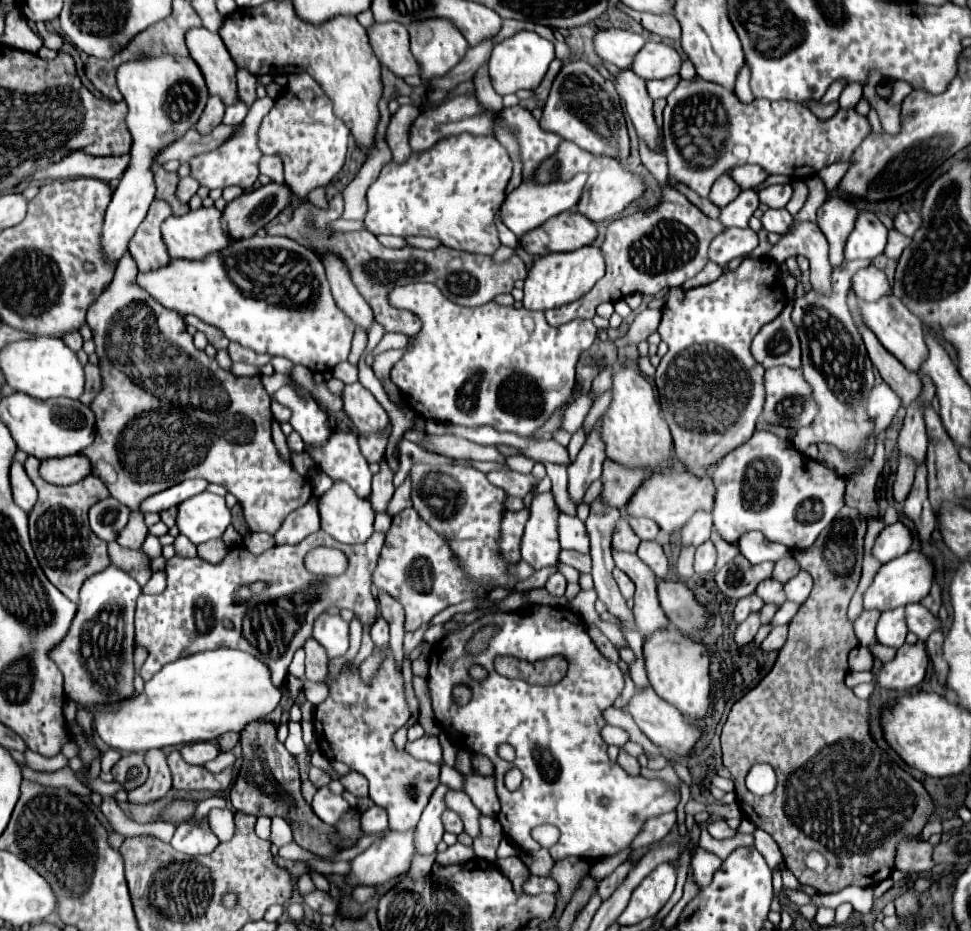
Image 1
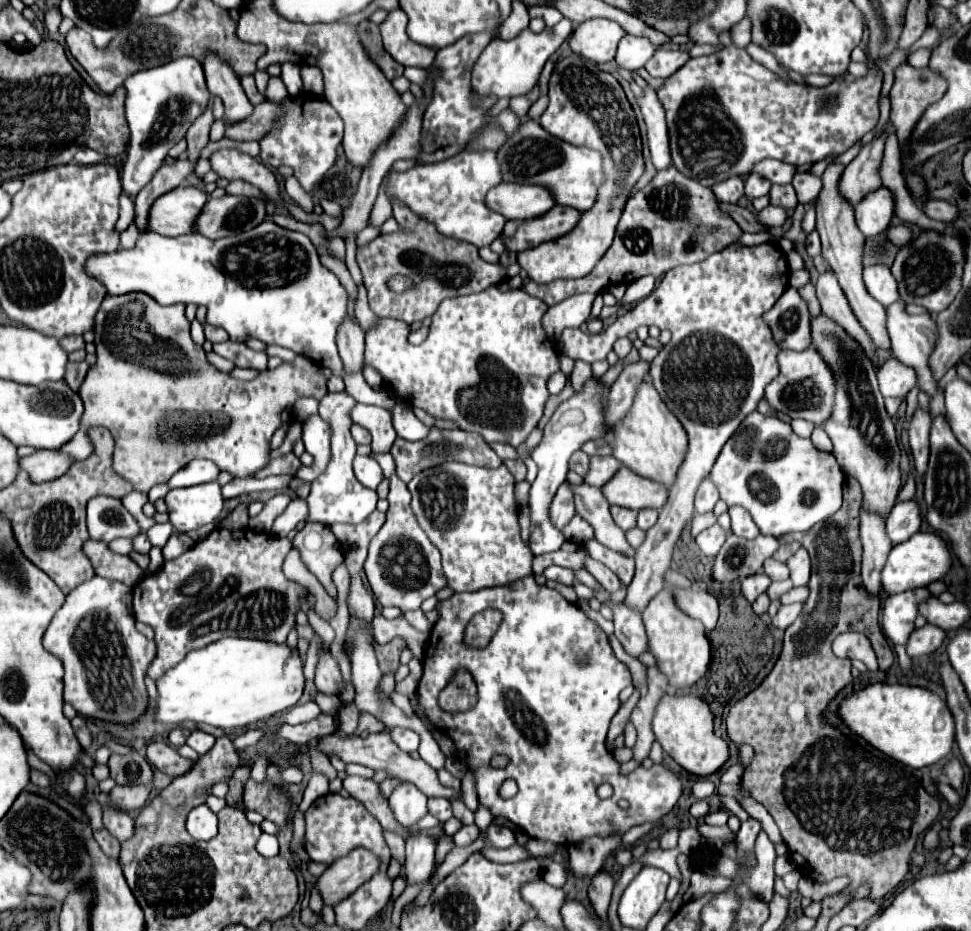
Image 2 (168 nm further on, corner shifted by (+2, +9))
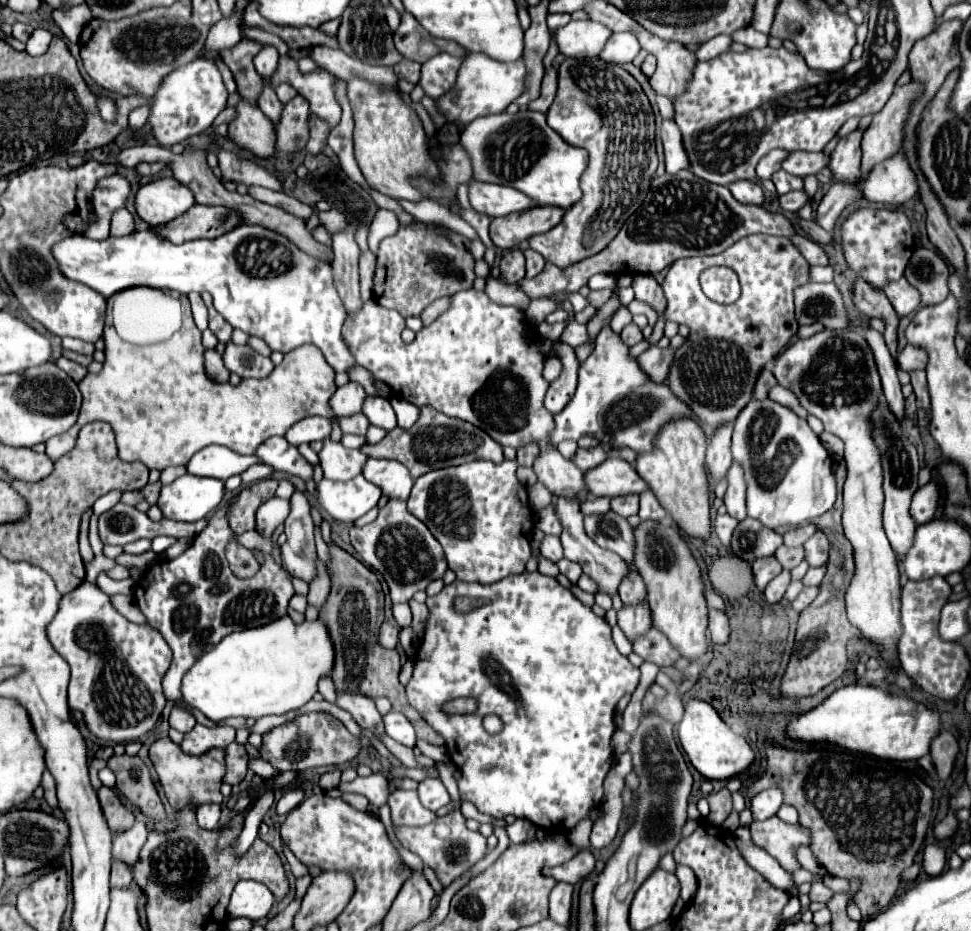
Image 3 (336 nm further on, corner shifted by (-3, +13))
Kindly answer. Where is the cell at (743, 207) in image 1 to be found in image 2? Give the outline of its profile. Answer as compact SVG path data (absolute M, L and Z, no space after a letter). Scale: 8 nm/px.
M750 174L748 178L746 178L746 182L744 182L744 196L748 198L748 200L756 200L756 198L760 198L760 196L766 196L768 194L768 190L770 190L770 182L768 180L764 180L762 176L756 176L756 174Z

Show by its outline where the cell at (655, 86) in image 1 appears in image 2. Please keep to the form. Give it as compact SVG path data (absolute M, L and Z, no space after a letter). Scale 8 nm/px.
M660 48L660 50L652 56L652 60L646 64L646 70L648 70L650 76L666 80L666 78L672 76L674 72L678 72L678 70L686 64L688 58L690 58L690 56L688 56L688 52L684 52L684 50L666 50L666 48Z

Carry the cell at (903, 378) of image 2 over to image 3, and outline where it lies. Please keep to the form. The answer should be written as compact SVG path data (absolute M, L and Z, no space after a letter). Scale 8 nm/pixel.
M907 344L907 346L899 352L899 358L897 358L899 366L901 366L905 372L909 372L909 370L913 370L913 368L925 368L925 360L927 360L925 348L913 348L911 344Z

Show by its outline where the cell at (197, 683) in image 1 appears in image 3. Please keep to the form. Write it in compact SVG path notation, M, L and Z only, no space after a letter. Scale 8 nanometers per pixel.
M289 616L281 620L273 620L261 628L249 628L241 632L233 632L221 640L215 648L205 652L193 668L183 678L183 698L197 710L201 710L207 718L221 722L231 716L243 718L261 718L267 714L287 714L291 710L299 710L317 694L317 682L329 676L333 670L333 640L329 640L329 632L323 620L305 620L295 624Z

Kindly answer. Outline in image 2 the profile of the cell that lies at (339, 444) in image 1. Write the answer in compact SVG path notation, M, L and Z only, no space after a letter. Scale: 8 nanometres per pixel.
M356 454L356 458L354 458L354 474L360 484L364 484L372 490L376 490L376 486L384 478L376 460L372 456L362 456L362 454Z

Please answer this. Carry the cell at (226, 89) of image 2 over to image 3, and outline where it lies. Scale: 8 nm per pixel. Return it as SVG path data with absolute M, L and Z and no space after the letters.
M245 100L237 104L237 120L229 124L229 140L261 160L273 158L277 152L273 144L273 122Z

